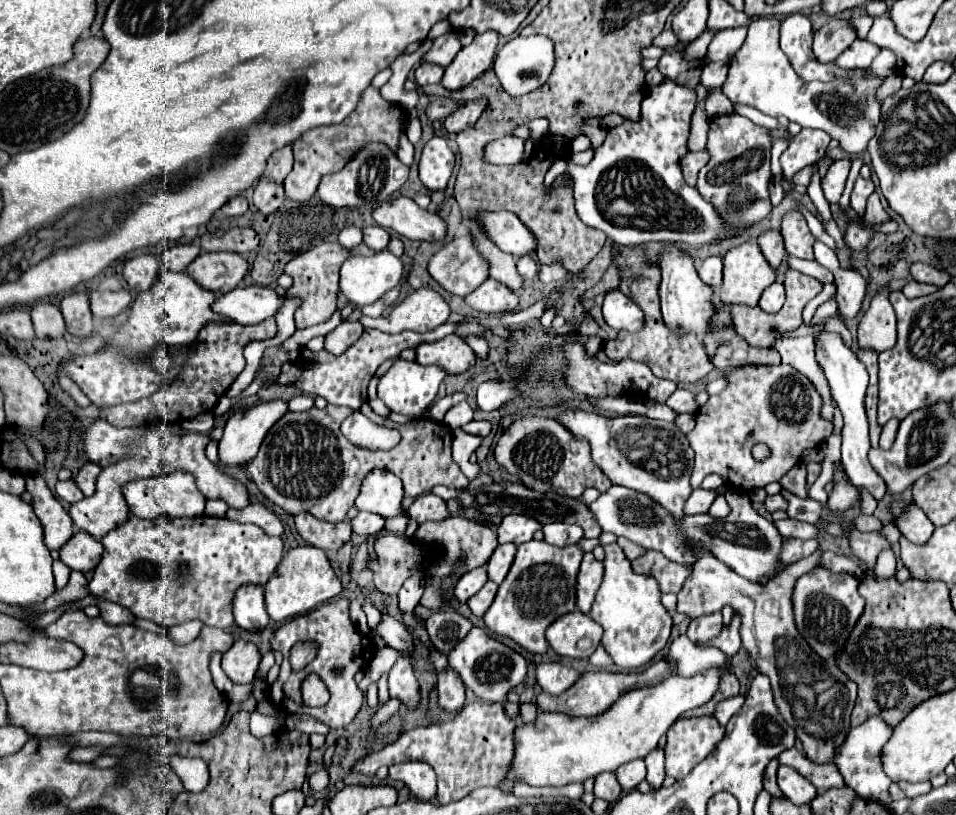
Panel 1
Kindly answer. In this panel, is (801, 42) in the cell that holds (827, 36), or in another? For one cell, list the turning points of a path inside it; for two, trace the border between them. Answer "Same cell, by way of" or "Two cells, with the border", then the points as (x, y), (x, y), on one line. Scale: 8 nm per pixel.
Two cells, with the border (815, 30), (814, 40), (812, 43), (813, 54), (817, 57), (817, 60), (819, 60), (819, 62), (834, 62)

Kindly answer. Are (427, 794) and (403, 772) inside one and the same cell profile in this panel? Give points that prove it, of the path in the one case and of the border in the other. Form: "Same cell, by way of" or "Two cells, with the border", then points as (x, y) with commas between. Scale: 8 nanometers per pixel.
Same cell, by way of (417, 781)

